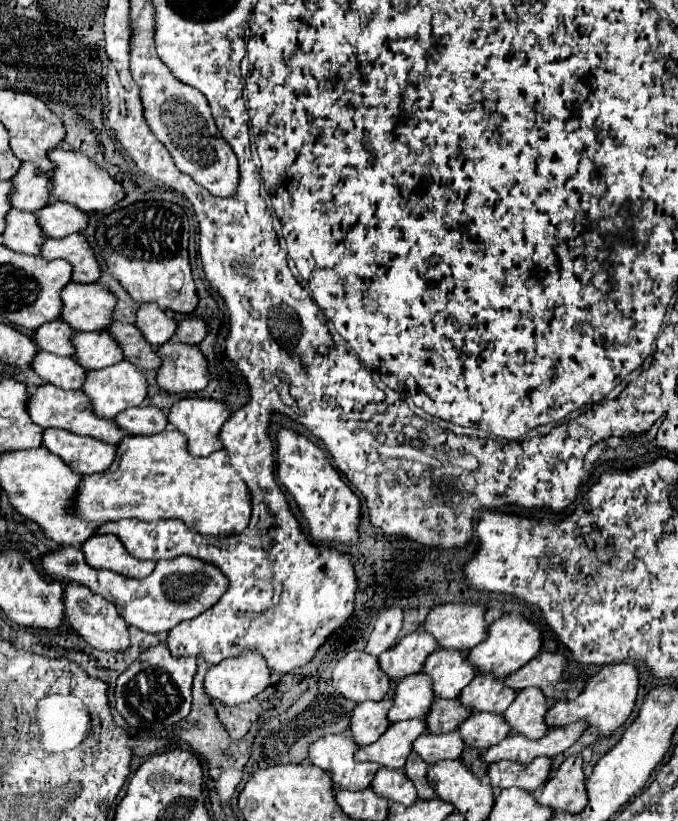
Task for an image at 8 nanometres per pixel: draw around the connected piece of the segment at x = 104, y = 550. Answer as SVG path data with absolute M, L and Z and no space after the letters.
M114 534L90 536L88 542L82 544L82 552L86 562L96 570L112 570L128 578L146 578L154 572L154 562L140 562L126 552L122 542Z

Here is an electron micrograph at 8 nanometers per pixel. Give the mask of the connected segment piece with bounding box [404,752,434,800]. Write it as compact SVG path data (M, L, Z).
M412 752L406 760L404 772L406 772L408 780L416 786L416 792L418 792L420 800L432 800L434 798L434 790L428 786L428 780L426 780L426 770L428 770L428 764Z

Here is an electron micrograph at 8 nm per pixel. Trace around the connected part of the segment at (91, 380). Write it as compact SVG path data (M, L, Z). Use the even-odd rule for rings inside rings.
M122 360L118 364L108 366L108 368L88 372L84 378L84 384L82 384L82 392L88 396L96 416L106 418L106 420L114 420L118 412L132 408L132 406L138 406L146 398L146 376L142 374L142 370L138 370L136 366Z

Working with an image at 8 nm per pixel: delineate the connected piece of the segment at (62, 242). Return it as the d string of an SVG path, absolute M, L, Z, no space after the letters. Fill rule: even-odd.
M70 234L58 240L46 238L40 256L44 260L62 258L68 264L72 264L74 282L86 284L86 282L96 282L100 278L100 264L96 260L96 254L82 234Z

